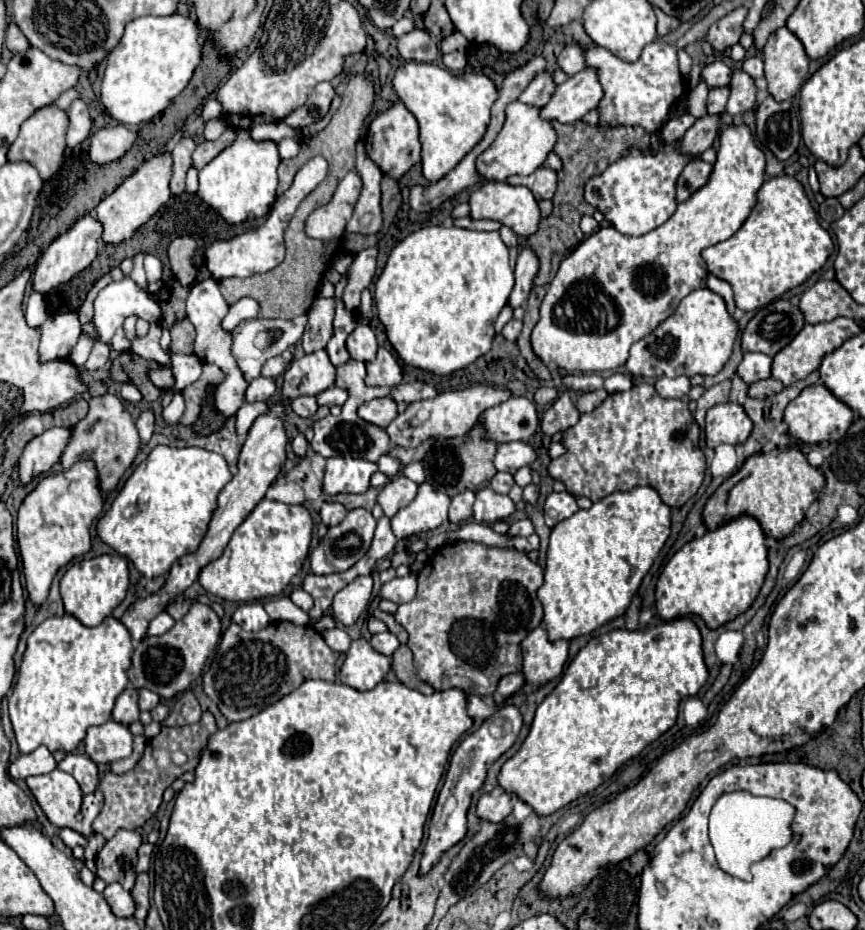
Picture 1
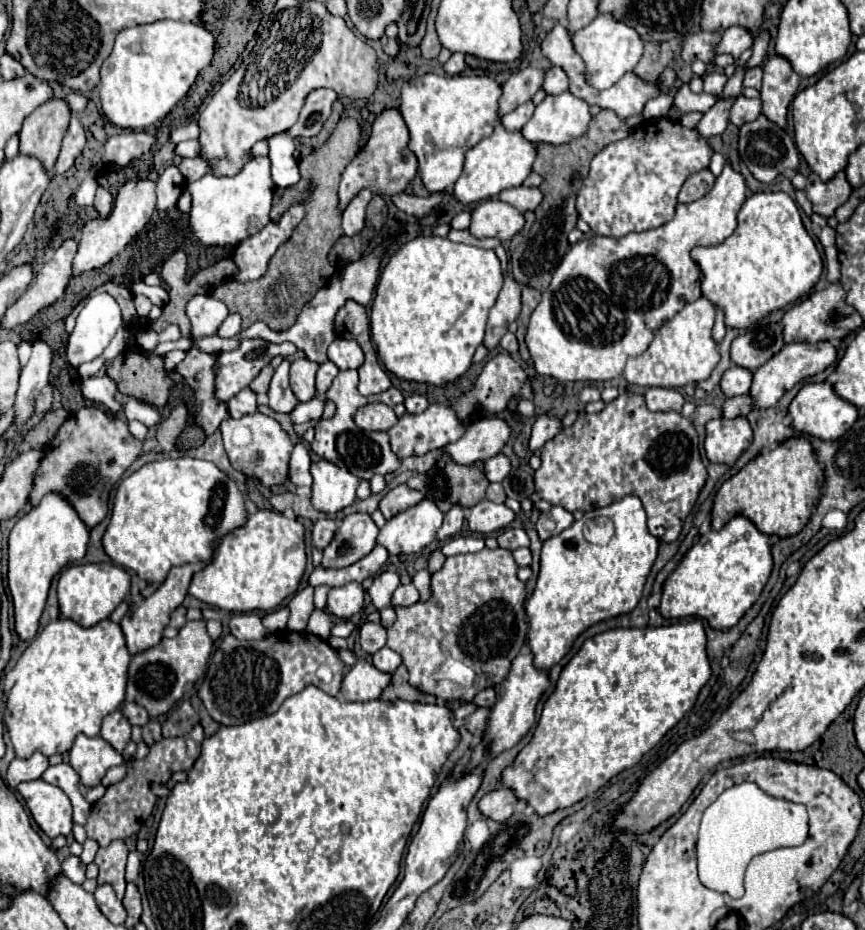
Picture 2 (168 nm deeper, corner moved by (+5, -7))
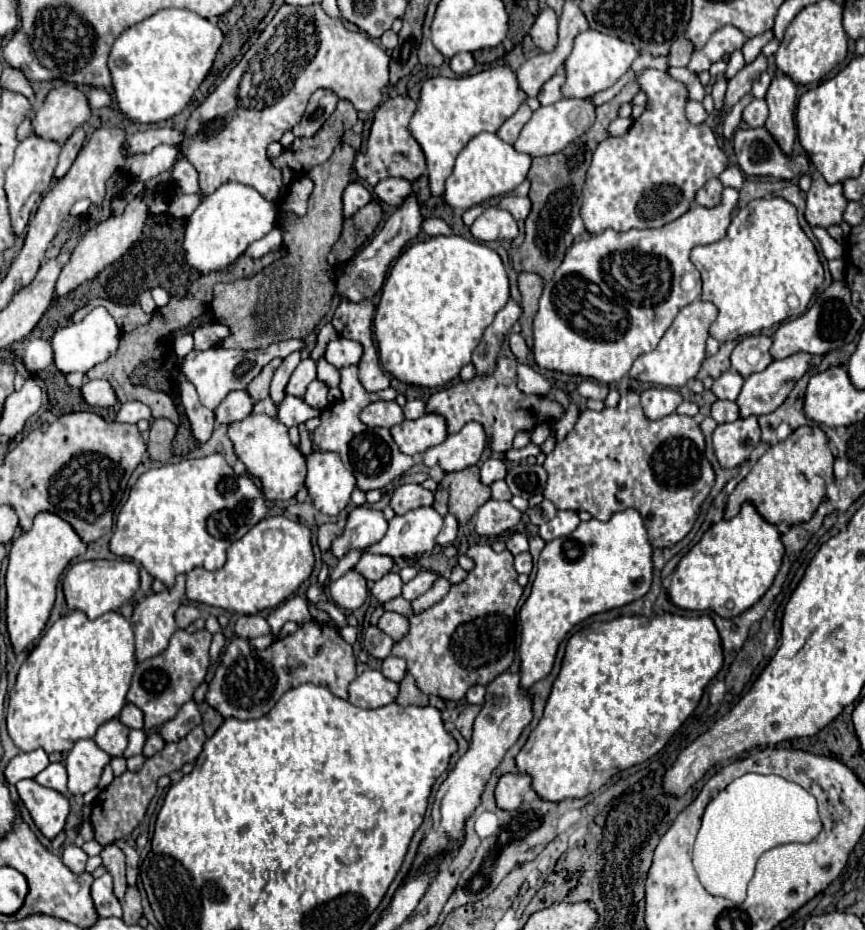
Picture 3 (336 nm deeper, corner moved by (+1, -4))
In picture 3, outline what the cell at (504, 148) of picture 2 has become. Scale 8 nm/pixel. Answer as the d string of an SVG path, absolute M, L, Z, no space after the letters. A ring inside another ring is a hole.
M479 133L457 155L455 169L445 183L445 201L453 209L467 211L473 205L479 205L491 197L511 193L519 183L525 181L529 167L531 167L531 157L515 151L515 147L501 141L497 133Z

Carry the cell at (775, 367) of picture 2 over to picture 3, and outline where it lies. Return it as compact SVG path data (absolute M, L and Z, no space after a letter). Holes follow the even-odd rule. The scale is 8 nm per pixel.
M797 353L797 355L789 355L785 359L775 359L765 371L753 373L745 379L745 385L737 397L737 405L741 411L741 417L749 417L749 415L765 415L775 411L791 393L791 389L795 387L795 383L813 367L811 363L811 355L809 353Z

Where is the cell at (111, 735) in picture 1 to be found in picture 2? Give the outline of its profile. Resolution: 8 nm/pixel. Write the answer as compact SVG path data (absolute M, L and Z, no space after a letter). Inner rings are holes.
M79 734L69 750L69 766L77 772L81 786L93 788L101 784L107 768L123 764L123 756L117 754L101 736L89 738Z

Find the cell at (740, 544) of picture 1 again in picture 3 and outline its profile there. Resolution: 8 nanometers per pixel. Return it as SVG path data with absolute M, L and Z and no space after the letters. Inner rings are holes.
M751 503L729 521L705 531L701 541L679 561L669 587L669 599L689 611L713 611L733 619L755 605L771 587L783 559L783 543L775 525L767 523Z

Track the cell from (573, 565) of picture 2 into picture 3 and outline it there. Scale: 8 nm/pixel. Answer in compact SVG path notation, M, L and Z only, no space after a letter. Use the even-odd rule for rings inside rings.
M625 509L611 515L609 521L589 519L581 521L573 533L567 537L559 537L549 541L541 555L539 555L539 569L537 577L533 581L533 589L529 599L523 603L519 611L521 619L521 687L529 689L539 679L547 677L553 669L553 661L559 649L559 643L565 639L565 635L583 619L603 613L609 609L623 607L635 599L641 599L653 579L653 549L641 519L641 513L637 509Z

